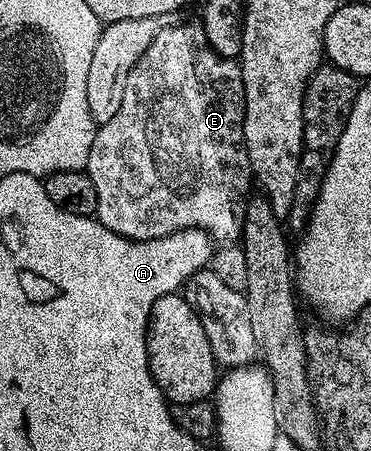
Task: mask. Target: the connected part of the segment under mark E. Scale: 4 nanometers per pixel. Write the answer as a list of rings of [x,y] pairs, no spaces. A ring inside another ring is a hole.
[[[203,21],[180,22],[177,26],[165,25],[159,30],[146,52],[130,68],[126,76],[126,88],[122,92],[122,104],[117,114],[106,120],[106,124],[98,127],[96,134],[90,139],[90,173],[94,184],[94,193],[98,196],[98,208],[95,212],[97,222],[110,228],[123,238],[129,238],[132,242],[138,240],[154,240],[162,236],[170,236],[179,230],[194,228],[208,231],[209,235],[217,243],[224,244],[229,241],[232,233],[243,231],[244,217],[250,191],[254,186],[254,175],[248,163],[248,153],[244,147],[244,85],[242,84],[242,72],[236,58],[226,58],[220,55],[207,42],[207,32],[204,30]]]

